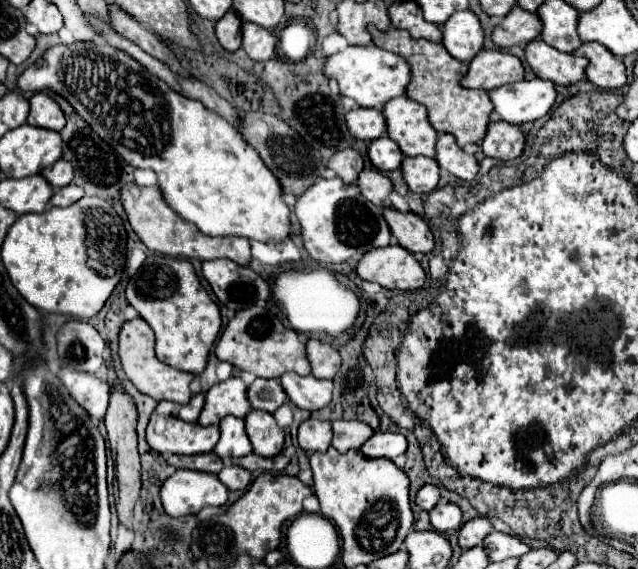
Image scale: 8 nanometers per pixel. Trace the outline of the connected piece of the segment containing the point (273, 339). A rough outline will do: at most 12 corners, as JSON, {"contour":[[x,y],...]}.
{"contour":[[257,304],[229,320],[219,360],[279,378],[309,374],[303,338]]}

